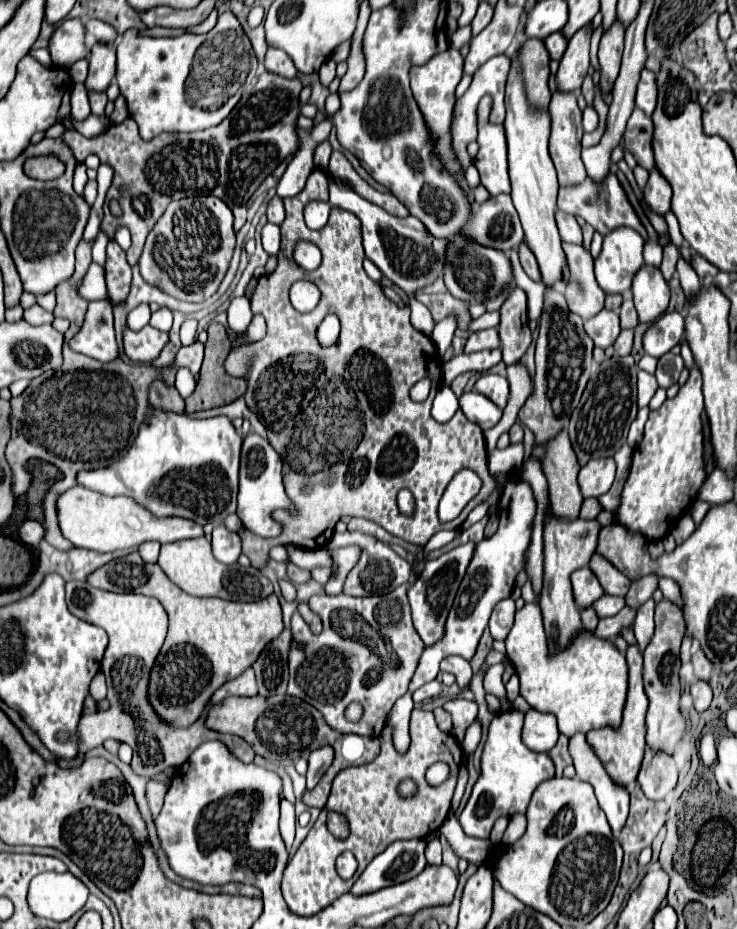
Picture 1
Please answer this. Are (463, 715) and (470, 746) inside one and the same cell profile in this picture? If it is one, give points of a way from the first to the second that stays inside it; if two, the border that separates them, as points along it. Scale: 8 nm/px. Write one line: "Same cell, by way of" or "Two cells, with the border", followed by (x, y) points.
Two cells, with the border (461, 745), (464, 741), (468, 726), (470, 726), (470, 724), (472, 724), (472, 722), (474, 722), (474, 720), (476, 719)

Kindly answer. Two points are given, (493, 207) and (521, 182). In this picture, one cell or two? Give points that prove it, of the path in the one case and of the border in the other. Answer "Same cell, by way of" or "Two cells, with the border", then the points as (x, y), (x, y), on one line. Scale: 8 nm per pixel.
Two cells, with the border (511, 194), (511, 199), (514, 208), (516, 208), (516, 212), (518, 212), (518, 216), (522, 225), (523, 241)

